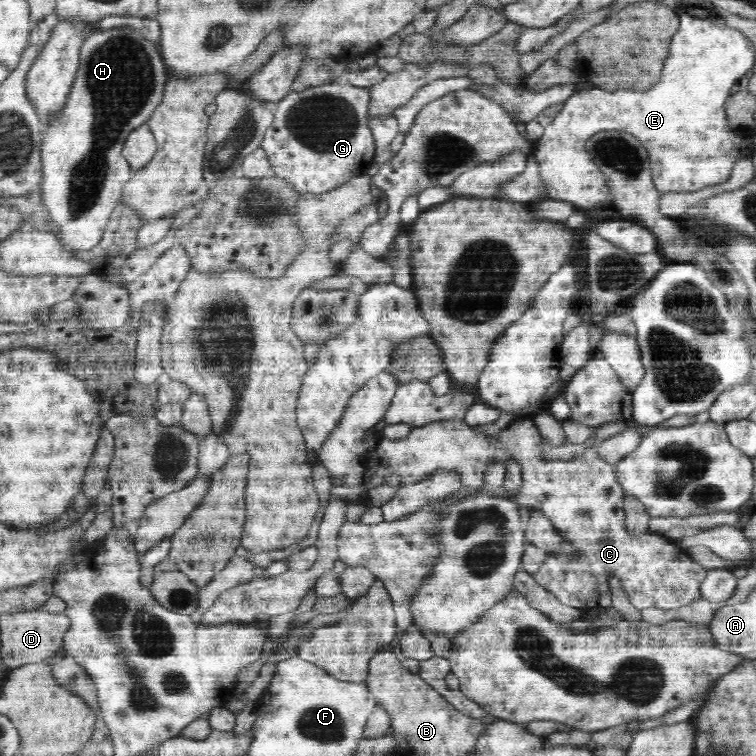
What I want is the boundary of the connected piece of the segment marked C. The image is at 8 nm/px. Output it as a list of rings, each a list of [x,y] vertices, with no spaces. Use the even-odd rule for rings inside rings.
[[[524,418],[500,434],[500,443],[516,453],[516,459],[522,464],[524,486],[521,495],[515,500],[519,506],[538,507],[551,520],[552,527],[560,535],[559,550],[547,553],[542,566],[535,572],[534,579],[558,597],[565,605],[583,611],[587,608],[606,610],[613,606],[612,580],[617,580],[620,590],[626,595],[630,604],[638,610],[643,608],[676,608],[700,597],[698,586],[707,574],[707,568],[688,556],[675,539],[666,535],[646,532],[632,534],[627,527],[624,513],[623,486],[615,480],[615,473],[598,448],[588,448],[575,458],[543,461],[541,453],[541,434],[531,418]]]

